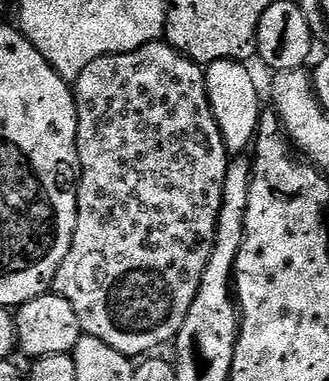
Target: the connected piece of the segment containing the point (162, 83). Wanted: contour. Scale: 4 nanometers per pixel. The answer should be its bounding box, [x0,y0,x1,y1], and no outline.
[52,39,230,359]

